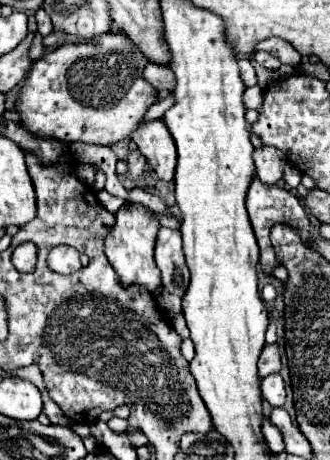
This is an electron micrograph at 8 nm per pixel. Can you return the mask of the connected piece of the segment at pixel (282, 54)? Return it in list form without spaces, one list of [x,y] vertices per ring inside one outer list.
[[[269,37],[261,43],[257,43],[255,51],[257,49],[271,53],[273,57],[277,57],[281,63],[287,63],[287,65],[299,65],[299,61],[301,61],[301,55],[295,51],[295,47],[283,39],[277,39],[277,37]]]

